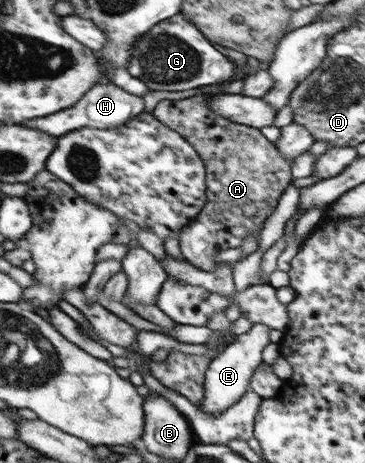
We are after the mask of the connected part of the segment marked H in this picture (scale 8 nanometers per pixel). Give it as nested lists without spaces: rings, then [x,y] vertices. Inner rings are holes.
[[[112,82],[105,84],[97,83],[92,86],[73,106],[56,112],[43,118],[32,118],[31,122],[25,122],[23,127],[37,129],[41,132],[58,137],[79,128],[117,128],[129,120],[133,120],[138,114],[144,112],[145,103],[143,97],[127,93],[127,91],[116,86]]]

